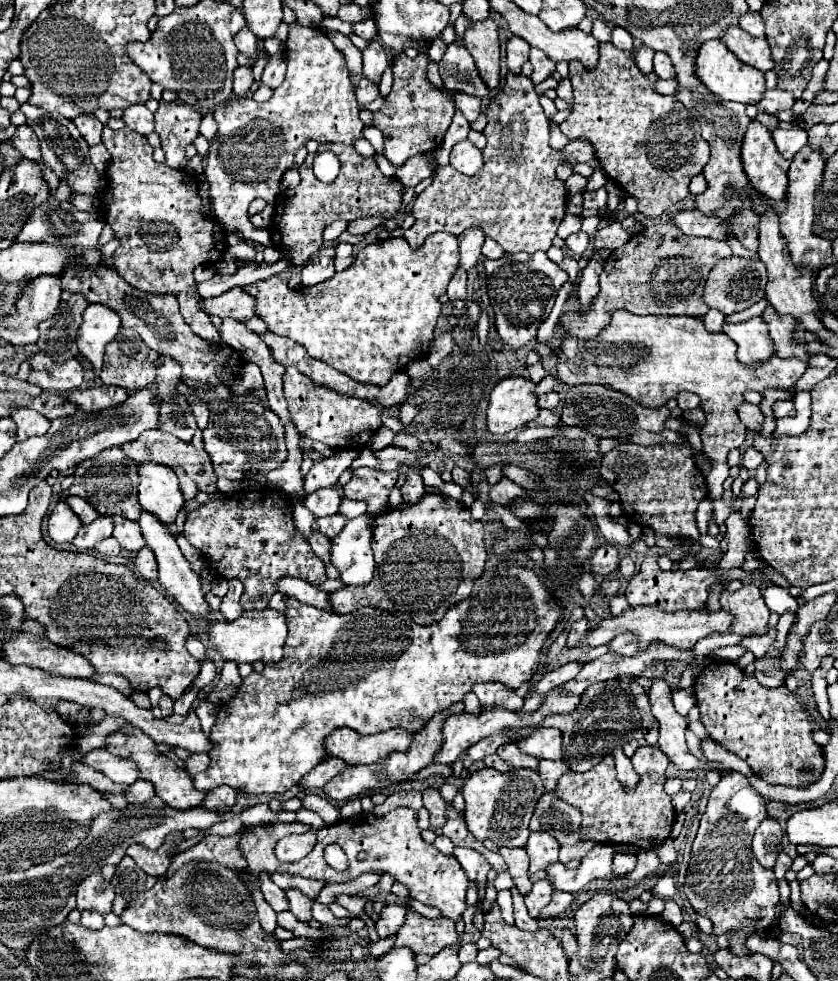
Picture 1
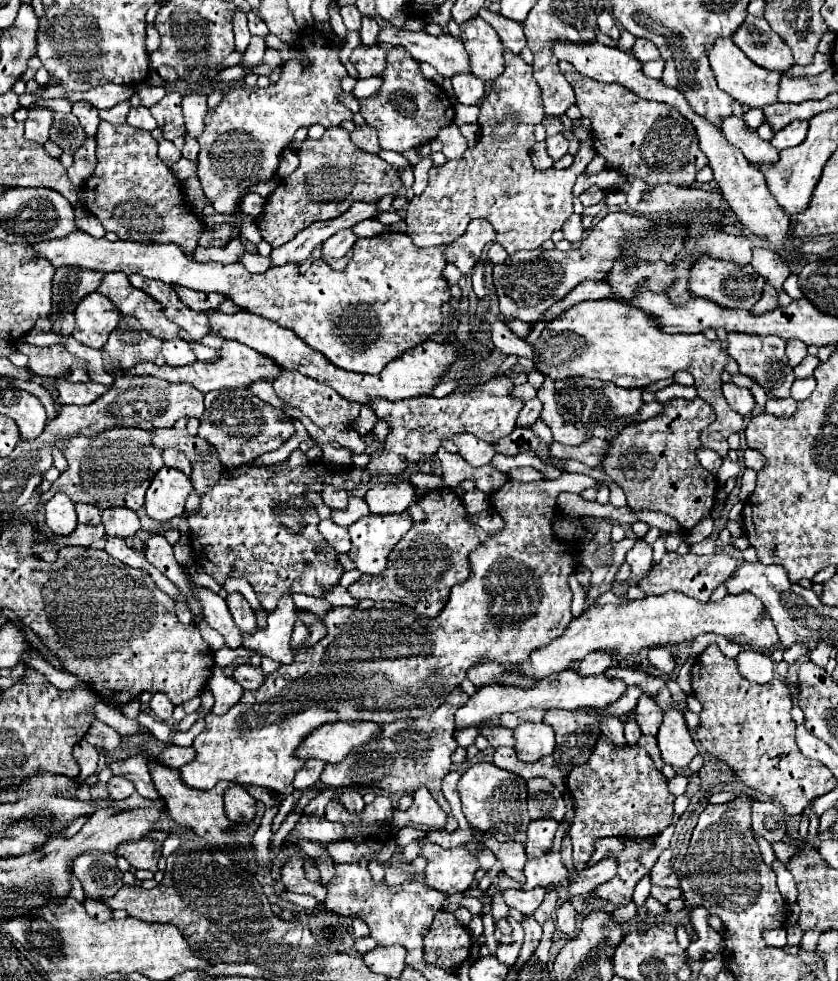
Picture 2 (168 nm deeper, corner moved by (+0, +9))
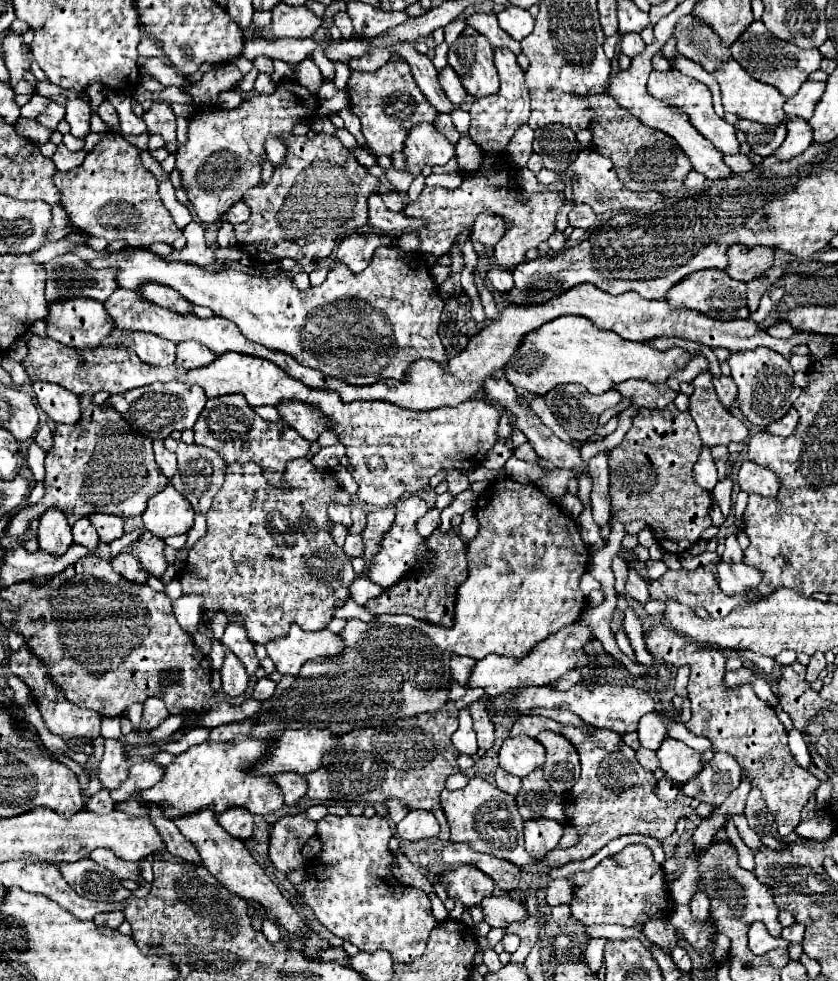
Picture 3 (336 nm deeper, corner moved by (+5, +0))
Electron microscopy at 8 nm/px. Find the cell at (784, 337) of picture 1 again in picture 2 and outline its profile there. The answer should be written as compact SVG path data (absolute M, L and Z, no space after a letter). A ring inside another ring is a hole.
M767 283L765 287L763 287L763 295L761 295L761 299L753 305L753 309L751 309L751 313L765 313L765 311L771 311L771 309L775 309L777 307L777 291Z

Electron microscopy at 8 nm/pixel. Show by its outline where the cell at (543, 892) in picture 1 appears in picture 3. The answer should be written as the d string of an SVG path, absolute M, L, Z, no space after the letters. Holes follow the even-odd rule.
M494 896L482 900L482 912L484 920L490 926L508 926L514 920L524 920L528 916L528 910L522 902L512 900L508 896Z

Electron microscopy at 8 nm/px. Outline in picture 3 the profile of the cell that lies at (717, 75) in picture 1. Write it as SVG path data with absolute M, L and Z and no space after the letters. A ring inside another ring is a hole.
M726 60L720 62L718 68L714 70L714 76L720 84L722 90L722 104L724 110L730 114L736 114L738 118L746 118L746 120L754 120L754 122L762 122L762 124L778 124L780 120L786 118L782 104L784 104L784 94L778 94L776 88L772 88L770 84L762 84L758 80L754 80L736 60Z

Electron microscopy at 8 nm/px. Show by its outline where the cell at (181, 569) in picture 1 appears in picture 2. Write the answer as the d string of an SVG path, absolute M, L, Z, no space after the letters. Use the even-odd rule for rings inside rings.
M193 587L193 591L195 591L197 599L203 605L205 623L209 623L213 629L217 629L223 635L225 645L229 649L239 649L241 643L243 643L243 635L235 627L225 601L219 595L213 595L209 589L197 589L197 587Z

